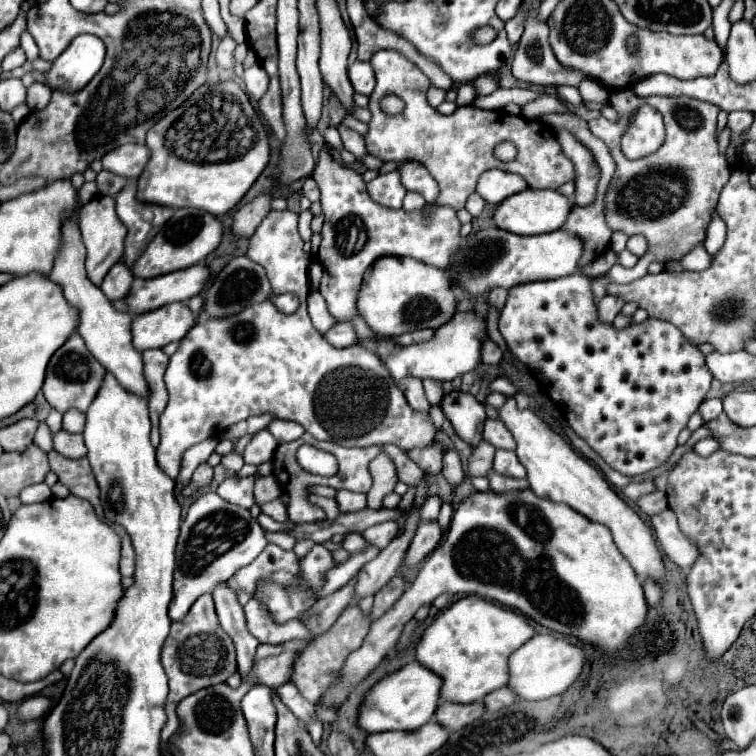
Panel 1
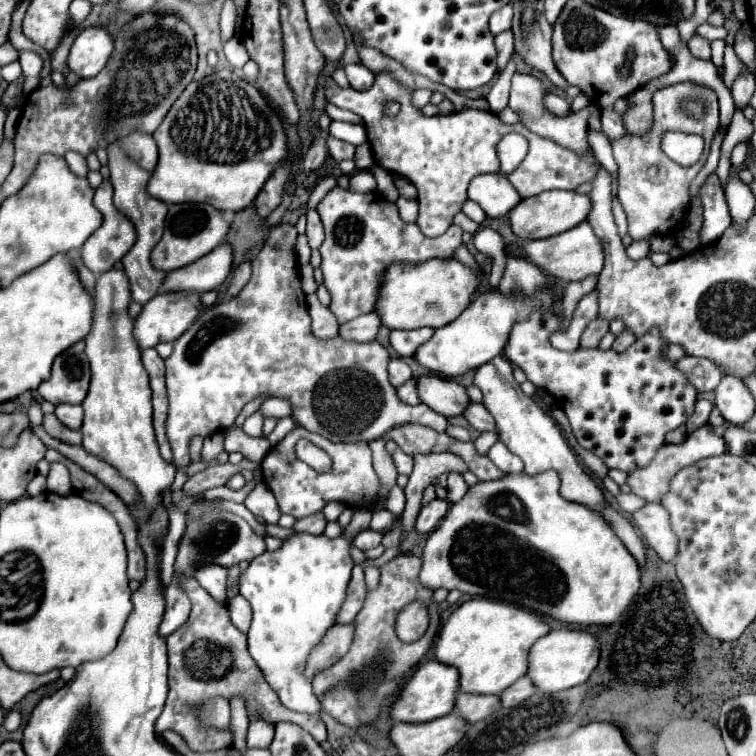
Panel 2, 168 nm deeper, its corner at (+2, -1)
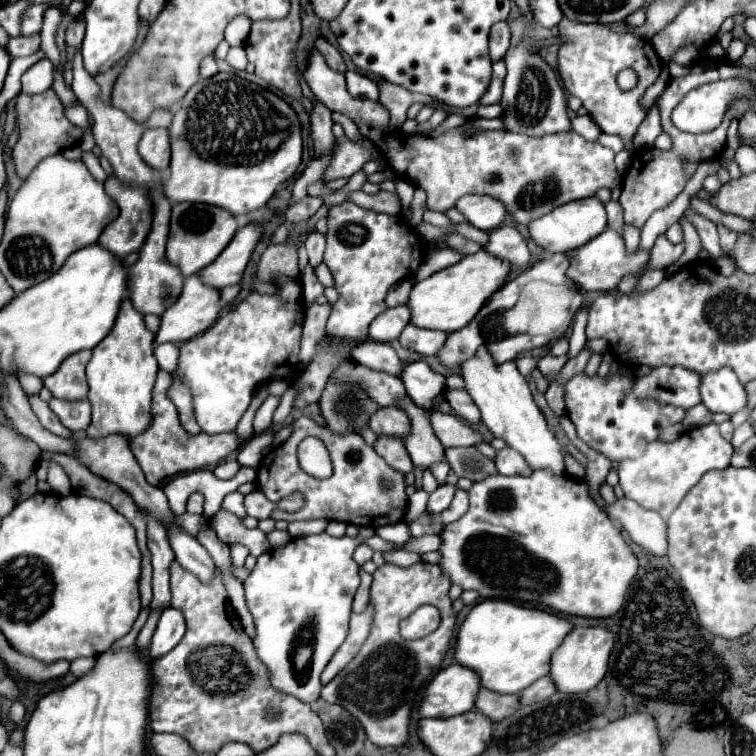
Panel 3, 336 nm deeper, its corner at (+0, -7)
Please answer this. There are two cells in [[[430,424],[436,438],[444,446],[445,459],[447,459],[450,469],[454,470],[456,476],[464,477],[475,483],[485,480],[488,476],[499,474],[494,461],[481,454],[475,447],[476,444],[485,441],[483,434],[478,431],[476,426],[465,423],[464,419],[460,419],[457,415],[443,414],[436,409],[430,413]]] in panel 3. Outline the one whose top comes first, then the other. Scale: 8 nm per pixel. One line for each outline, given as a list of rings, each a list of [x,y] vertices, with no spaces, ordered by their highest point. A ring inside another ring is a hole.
[[[436,409],[430,413],[430,424],[436,438],[445,448],[475,447],[484,442],[483,434],[476,426],[465,423],[464,419],[453,414],[443,414]]]
[[[476,447],[445,448],[445,459],[456,476],[475,482],[481,482],[499,474],[494,461],[481,454]]]

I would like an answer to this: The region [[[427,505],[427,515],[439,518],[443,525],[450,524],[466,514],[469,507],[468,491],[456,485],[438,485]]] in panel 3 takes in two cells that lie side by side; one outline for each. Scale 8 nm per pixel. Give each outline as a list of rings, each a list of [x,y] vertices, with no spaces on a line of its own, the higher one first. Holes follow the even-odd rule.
[[[438,485],[438,488],[428,500],[428,506],[426,506],[427,515],[439,517],[442,515],[442,512],[448,508],[451,500],[454,497],[457,486],[455,485]]]
[[[457,487],[454,497],[451,500],[448,508],[439,515],[439,519],[443,525],[455,522],[455,520],[460,519],[460,517],[466,514],[469,507],[469,495],[468,491],[462,490]]]

